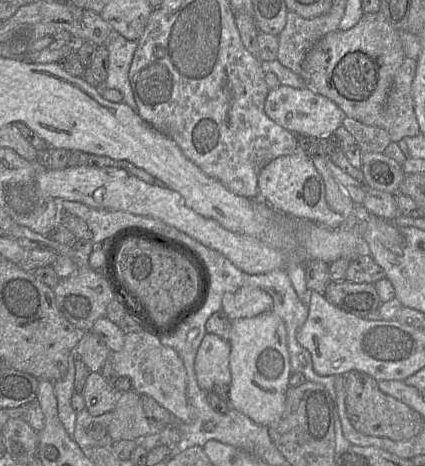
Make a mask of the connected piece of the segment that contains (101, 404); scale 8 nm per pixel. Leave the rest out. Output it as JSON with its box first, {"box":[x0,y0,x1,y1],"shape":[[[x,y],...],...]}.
{"box":[81,372,117,416],"shape":[[[99,372],[89,373],[81,395],[85,400],[85,409],[92,416],[112,412],[117,399],[116,389]]]}

